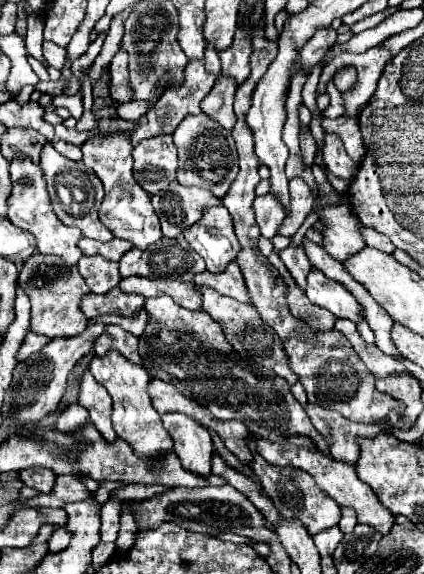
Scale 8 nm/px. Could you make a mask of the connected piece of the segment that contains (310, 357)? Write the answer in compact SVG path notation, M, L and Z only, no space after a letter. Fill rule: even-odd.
M262 25L258 27L258 35L254 35L254 53L250 57L250 65L252 65L252 73L250 77L238 87L236 91L236 101L234 101L234 113L238 117L234 129L232 129L232 137L236 141L238 147L238 155L240 155L240 171L236 175L236 181L232 183L230 191L226 193L226 197L222 199L222 205L228 209L228 213L234 219L234 231L238 235L240 241L240 253L236 257L236 263L242 271L244 283L248 287L248 297L250 303L258 309L260 317L278 333L278 337L282 339L284 351L288 355L288 363L290 369L300 377L300 383L304 385L306 393L308 393L308 401L316 403L320 407L332 409L342 413L348 421L356 421L356 423L374 423L378 425L382 431L390 433L390 423L386 421L388 411L392 411L394 407L398 407L398 403L394 403L394 399L390 399L390 395L382 395L376 391L374 387L374 375L366 369L360 369L362 359L354 353L352 345L348 343L348 339L338 333L338 331L328 331L328 333L316 333L312 331L308 325L304 325L302 321L294 319L284 303L284 291L286 287L282 287L282 279L278 279L274 267L270 267L267 258L258 253L256 247L256 239L260 235L258 225L254 221L254 211L252 211L252 201L256 197L254 187L260 181L258 175L258 159L254 159L254 137L250 135L250 129L246 127L246 107L250 107L250 91L254 91L254 83L258 83L258 79L264 75L268 63L274 59L278 51L276 43L270 43L264 35L262 35Z

